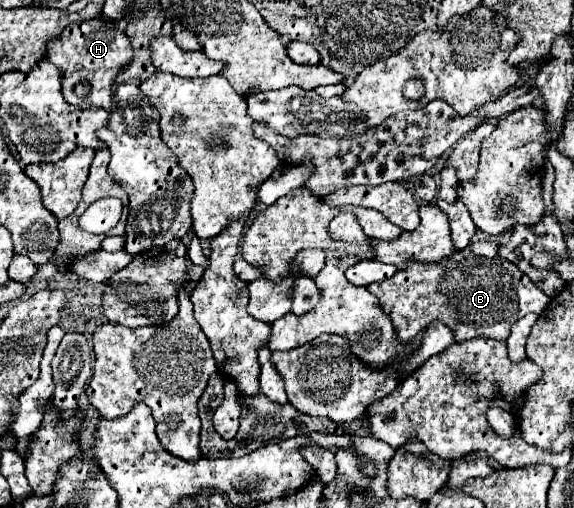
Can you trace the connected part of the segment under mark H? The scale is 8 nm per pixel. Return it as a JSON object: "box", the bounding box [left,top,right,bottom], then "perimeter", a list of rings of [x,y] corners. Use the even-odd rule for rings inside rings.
{"box":[48,16,134,112],"perimeter":[[[104,16],[66,26],[58,42],[50,42],[50,50],[48,50],[48,60],[62,72],[62,88],[64,88],[66,102],[80,108],[98,106],[98,108],[104,108],[106,112],[112,112],[112,104],[114,104],[112,98],[114,98],[114,86],[116,86],[114,80],[132,62],[132,56],[134,56],[134,50],[126,32],[120,30],[116,22],[110,22]],[[80,80],[88,80],[94,86],[90,98],[80,100],[72,92],[74,84]]]}

